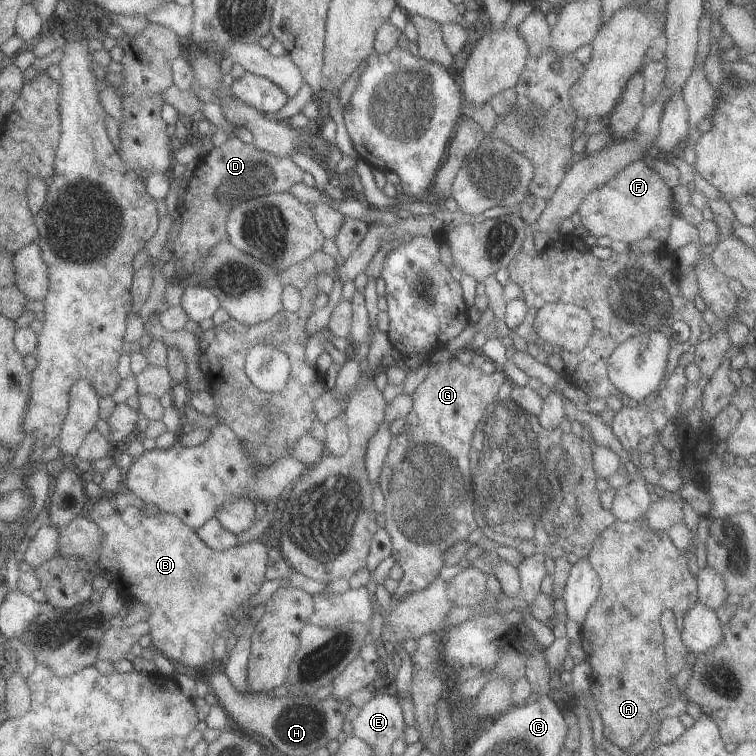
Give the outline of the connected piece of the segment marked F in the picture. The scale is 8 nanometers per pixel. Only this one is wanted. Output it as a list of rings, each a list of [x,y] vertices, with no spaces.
[[[637,159],[626,164],[617,174],[606,180],[601,186],[593,187],[581,199],[577,205],[577,214],[583,228],[595,237],[607,236],[612,241],[621,241],[623,244],[630,245],[635,240],[645,237],[657,239],[660,243],[666,242],[668,228],[674,214],[669,206],[672,204],[672,189],[667,187],[659,174],[647,167],[642,159]]]

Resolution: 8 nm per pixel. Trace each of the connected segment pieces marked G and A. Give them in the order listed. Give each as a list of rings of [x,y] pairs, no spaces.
[[[454,356],[440,363],[428,363],[428,374],[417,385],[417,387],[410,394],[412,398],[412,407],[405,416],[405,423],[401,433],[394,434],[391,437],[386,457],[384,458],[380,475],[378,476],[379,488],[384,496],[384,530],[390,536],[391,550],[390,555],[394,558],[395,564],[399,565],[402,570],[401,578],[398,580],[397,588],[393,593],[393,598],[398,599],[406,594],[415,592],[416,590],[425,588],[428,584],[431,584],[433,580],[437,578],[437,574],[443,564],[443,555],[447,548],[451,547],[457,541],[465,541],[467,536],[477,528],[473,518],[471,518],[471,512],[473,512],[473,492],[469,492],[469,466],[467,466],[467,452],[470,449],[470,441],[473,436],[474,429],[480,423],[481,416],[484,415],[485,407],[497,400],[496,394],[498,388],[506,381],[504,372],[498,368],[495,372],[484,373],[480,368],[476,368],[471,363],[461,364]]]
[[[642,516],[633,522],[613,521],[596,536],[585,558],[600,580],[597,598],[580,624],[579,638],[586,654],[584,660],[592,670],[588,690],[601,718],[603,738],[625,751],[648,730],[653,715],[661,713],[667,704],[681,696],[677,686],[669,682],[665,670],[659,616],[663,610],[671,610],[676,627],[681,629],[685,611],[696,603],[696,577],[686,567],[686,552],[677,550],[665,531],[650,529]]]

